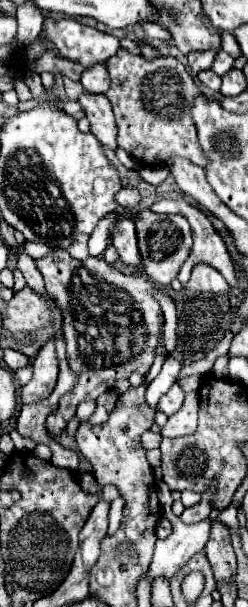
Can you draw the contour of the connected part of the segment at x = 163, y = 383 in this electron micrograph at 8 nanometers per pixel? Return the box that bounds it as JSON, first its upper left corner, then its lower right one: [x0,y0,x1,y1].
[146,357,182,409]

